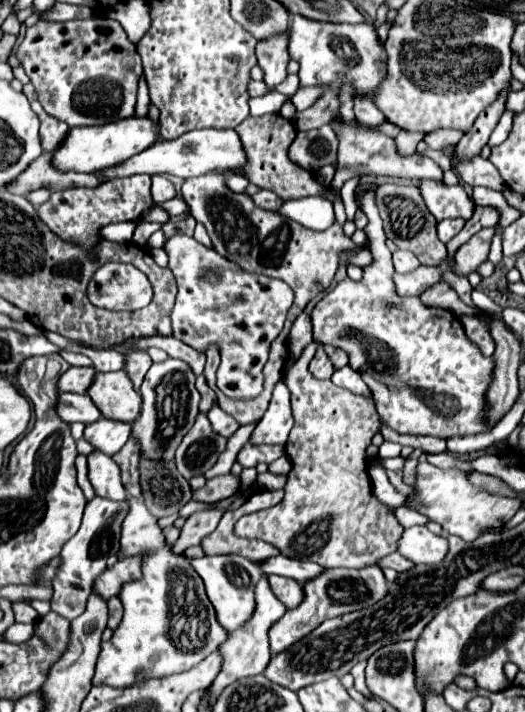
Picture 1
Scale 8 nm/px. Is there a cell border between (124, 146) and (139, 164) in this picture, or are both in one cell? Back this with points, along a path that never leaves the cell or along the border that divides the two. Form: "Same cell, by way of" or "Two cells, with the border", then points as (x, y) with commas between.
Two cells, with the border (98, 174), (102, 170), (107, 170), (109, 167), (125, 162), (128, 158), (132, 158), (132, 156), (148, 149), (148, 146), (153, 146), (155, 143)

